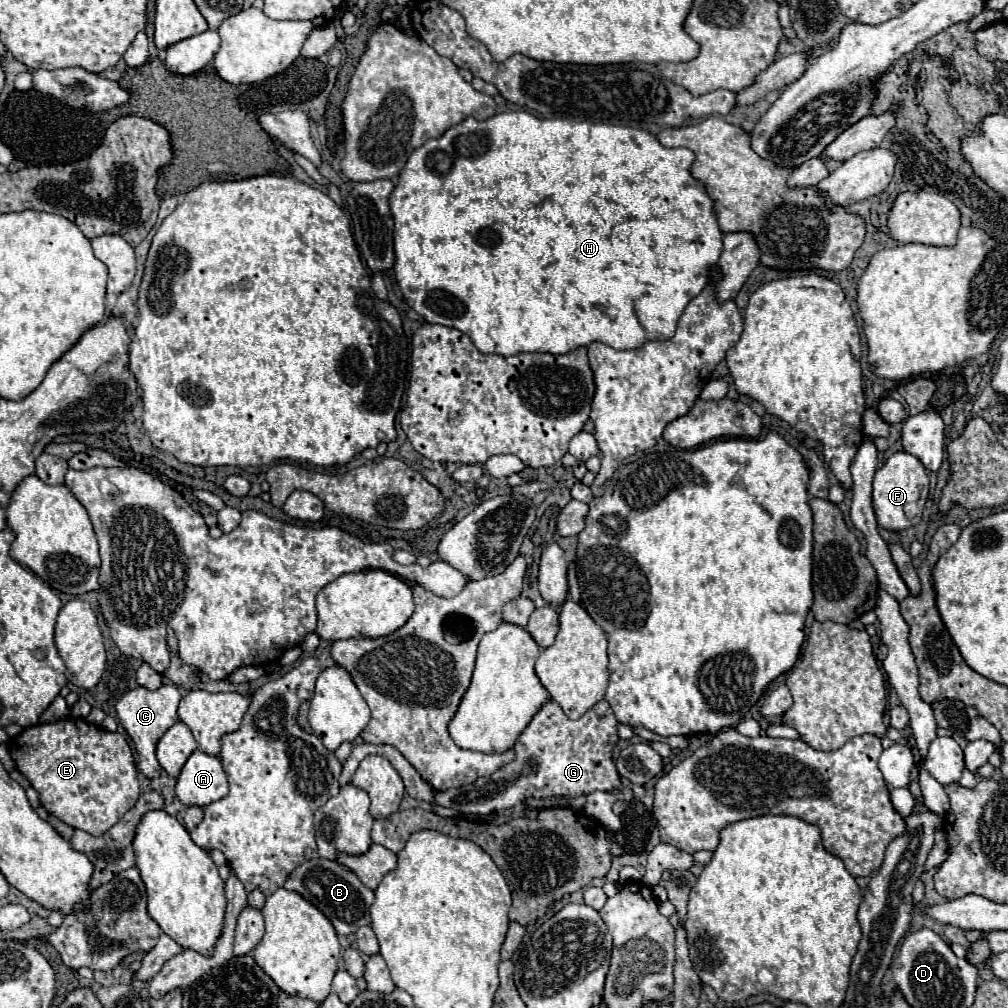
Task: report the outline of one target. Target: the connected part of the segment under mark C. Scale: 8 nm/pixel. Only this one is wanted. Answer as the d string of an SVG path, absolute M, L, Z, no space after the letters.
M168 683L168 685L162 685L154 691L150 691L146 687L136 687L136 689L128 691L116 703L118 719L120 719L122 727L126 729L126 733L130 735L130 739L134 741L134 747L136 747L136 753L138 753L138 769L146 777L158 777L158 773L160 773L160 763L156 759L156 743L174 723L178 723L176 709L178 709L180 697L182 695L180 695L178 687Z

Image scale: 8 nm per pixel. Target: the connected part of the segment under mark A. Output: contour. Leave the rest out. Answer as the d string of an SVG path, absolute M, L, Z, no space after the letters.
M196 749L180 771L176 783L176 797L188 807L206 807L226 795L228 781L220 757Z

